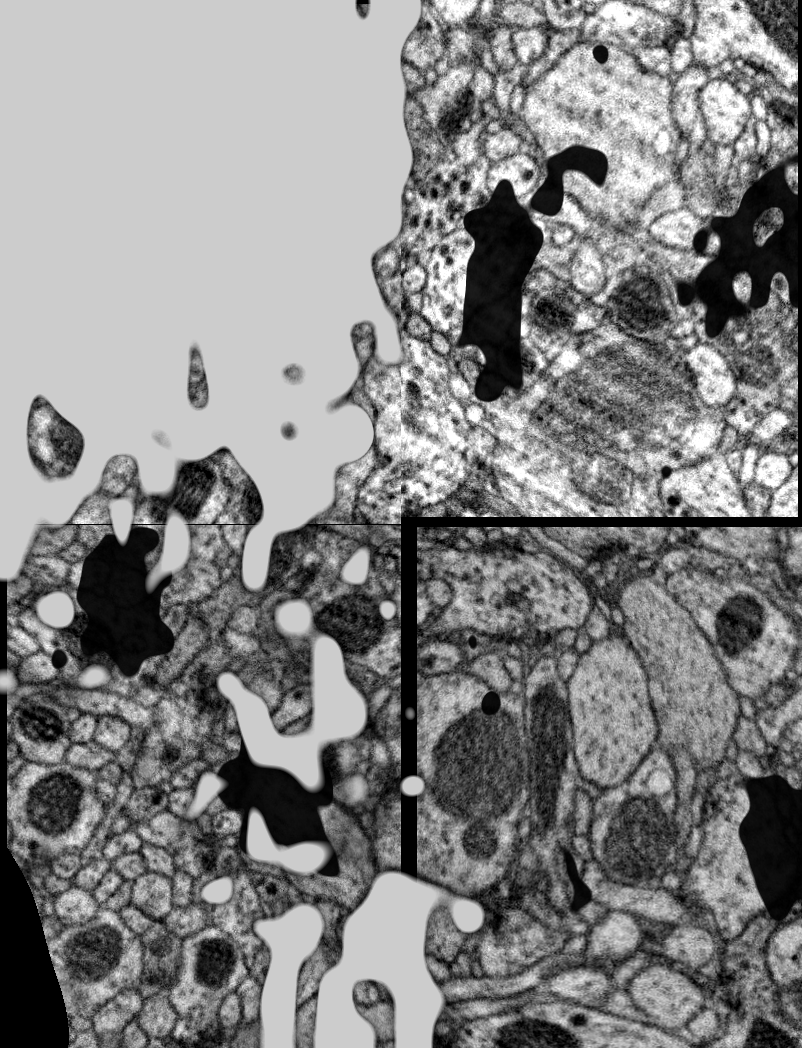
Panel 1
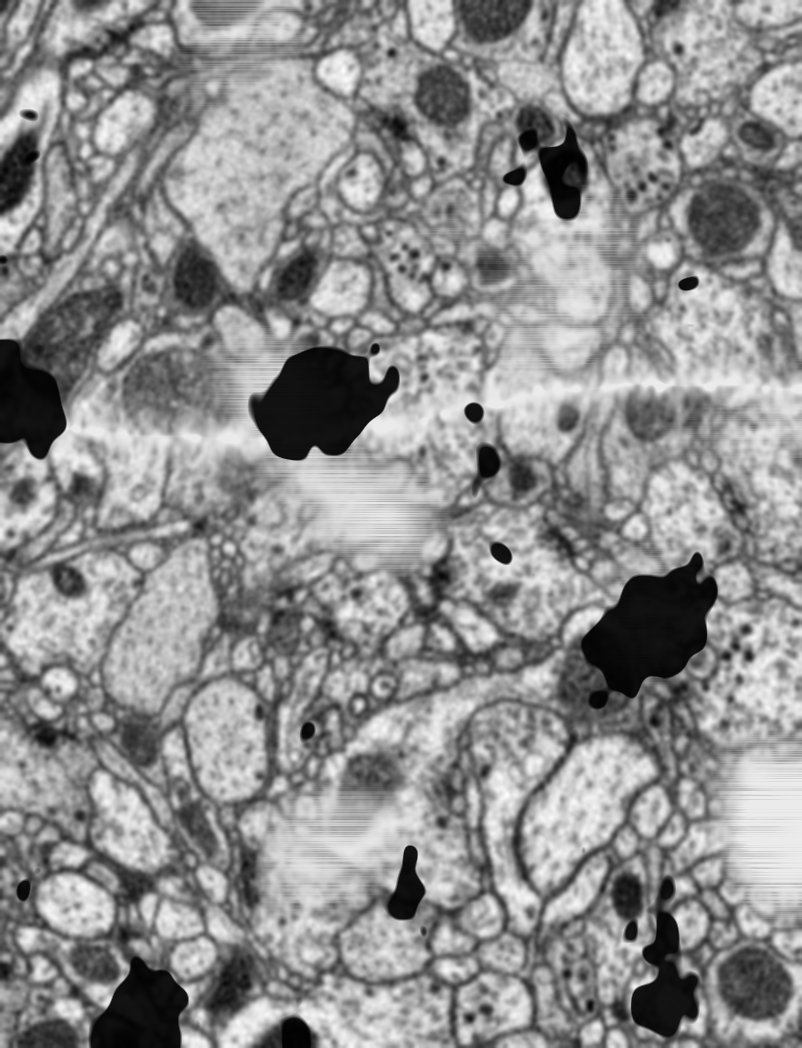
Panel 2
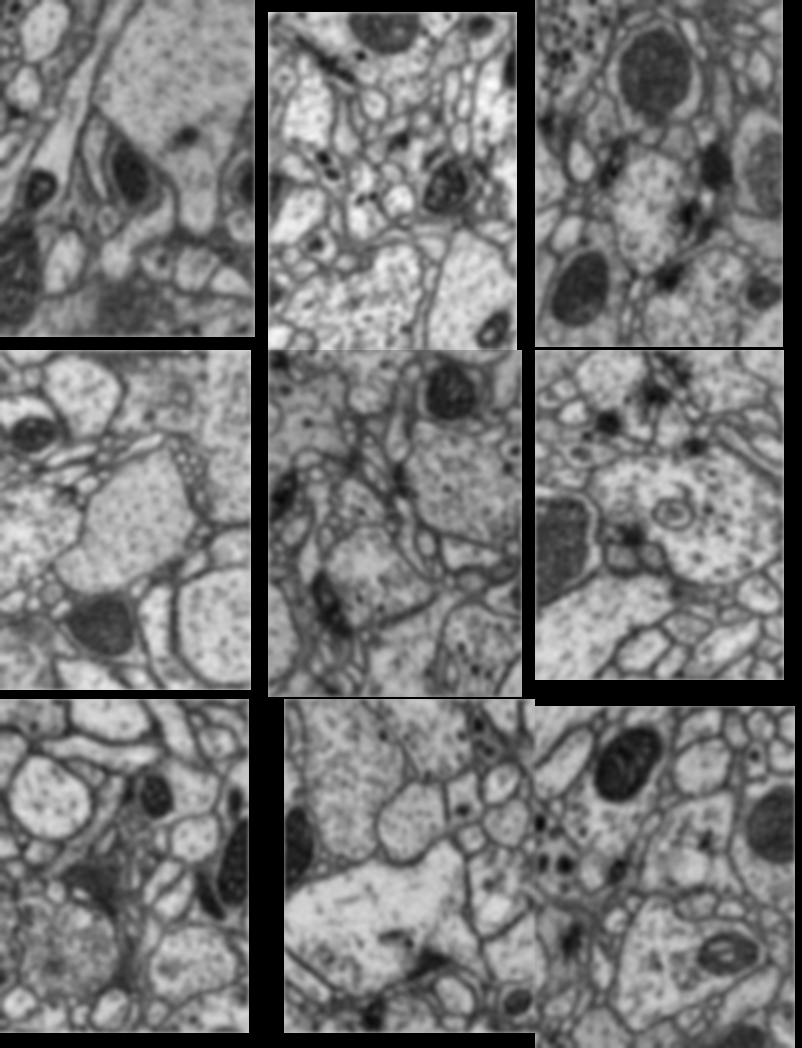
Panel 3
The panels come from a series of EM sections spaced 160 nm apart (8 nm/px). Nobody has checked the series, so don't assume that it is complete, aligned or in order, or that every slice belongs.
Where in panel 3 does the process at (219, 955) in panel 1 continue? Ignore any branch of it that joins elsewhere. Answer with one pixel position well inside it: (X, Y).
(689, 849)

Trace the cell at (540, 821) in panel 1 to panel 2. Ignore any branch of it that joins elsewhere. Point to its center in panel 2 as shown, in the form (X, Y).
(292, 745)

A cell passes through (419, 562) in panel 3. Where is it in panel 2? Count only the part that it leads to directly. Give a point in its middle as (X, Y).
(404, 641)

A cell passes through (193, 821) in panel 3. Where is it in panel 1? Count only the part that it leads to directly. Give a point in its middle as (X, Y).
(671, 999)

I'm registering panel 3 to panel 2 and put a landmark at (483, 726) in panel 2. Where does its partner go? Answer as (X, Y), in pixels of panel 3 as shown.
(458, 628)

